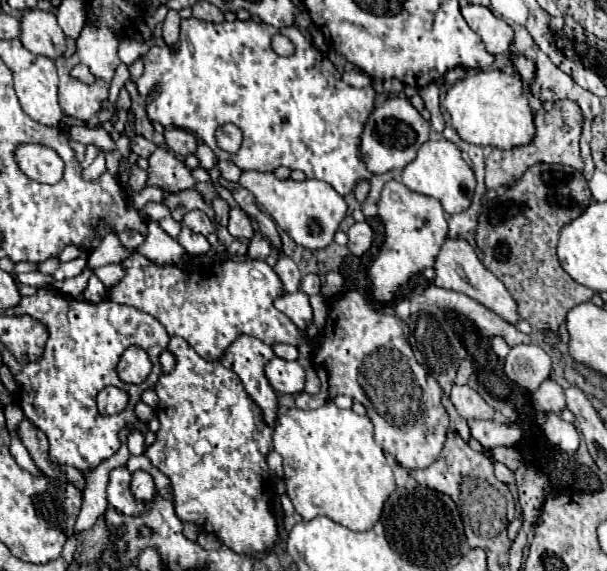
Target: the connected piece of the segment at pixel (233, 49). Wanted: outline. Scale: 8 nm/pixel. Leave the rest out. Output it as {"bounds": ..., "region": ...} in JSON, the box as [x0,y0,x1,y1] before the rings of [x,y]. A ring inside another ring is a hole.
{"bounds":[137,18,375,194],"region":[[[197,18],[181,22],[179,46],[151,46],[145,54],[145,72],[137,80],[137,90],[143,98],[157,88],[157,98],[147,102],[147,116],[165,128],[183,128],[197,134],[219,160],[231,160],[241,170],[273,172],[273,168],[287,166],[289,170],[303,170],[307,178],[327,182],[337,194],[353,192],[359,180],[369,180],[373,174],[359,160],[359,136],[373,110],[375,90],[353,88],[341,80],[335,66],[323,58],[315,46],[295,28],[285,28],[283,34],[295,44],[295,54],[283,58],[273,52],[271,38],[273,26],[249,22],[223,22],[211,24]],[[223,124],[235,124],[243,132],[243,144],[237,154],[221,150],[215,142],[215,130]]]}

